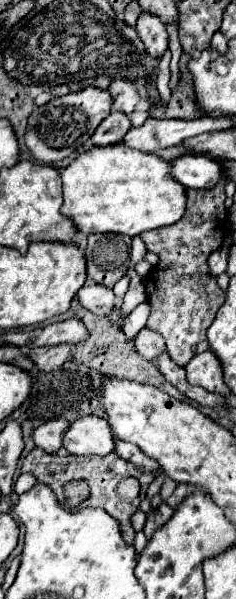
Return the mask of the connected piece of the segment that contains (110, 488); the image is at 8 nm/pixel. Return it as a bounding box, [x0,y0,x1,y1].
[21,448,153,544]

